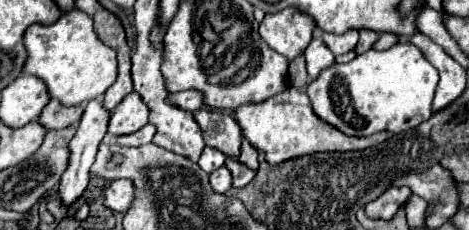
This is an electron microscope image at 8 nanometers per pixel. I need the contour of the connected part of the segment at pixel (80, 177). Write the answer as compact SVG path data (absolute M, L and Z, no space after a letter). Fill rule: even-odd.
M92 99L78 123L76 135L70 141L68 167L60 181L60 199L64 205L72 205L86 189L90 167L94 163L100 141L106 135L110 113L102 107L102 99Z

